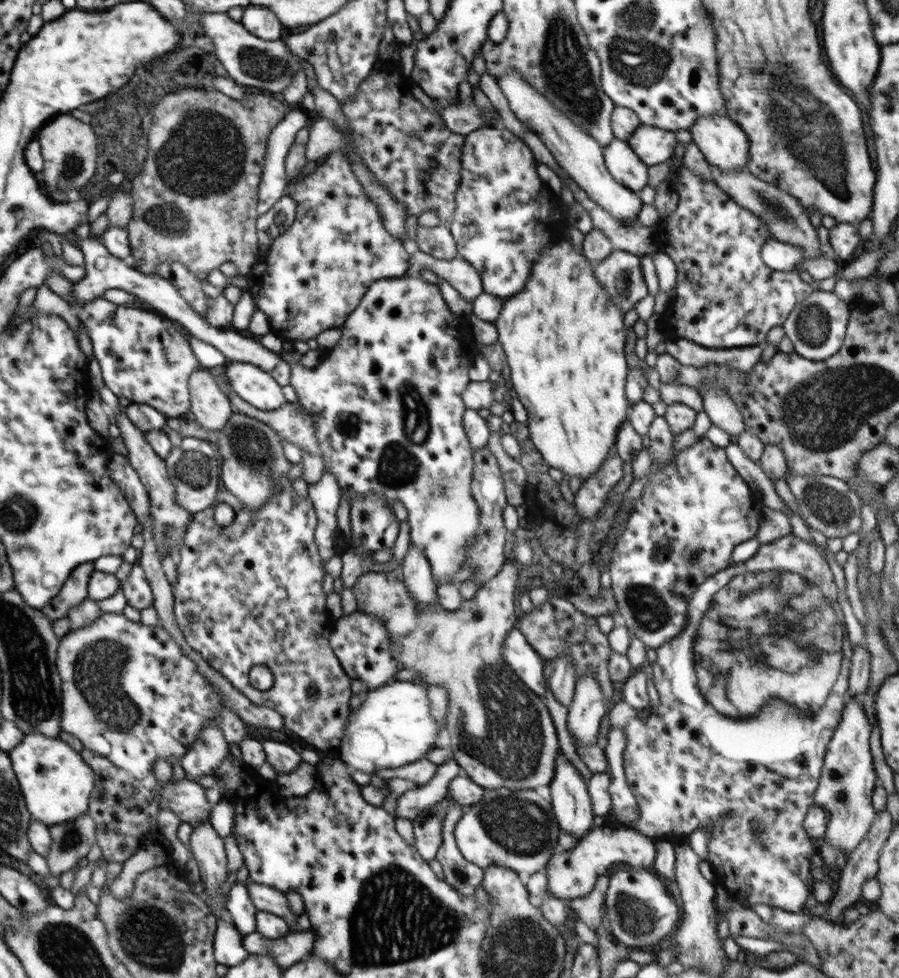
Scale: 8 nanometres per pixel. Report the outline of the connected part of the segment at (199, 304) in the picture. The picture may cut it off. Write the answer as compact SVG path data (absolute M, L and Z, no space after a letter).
M164 261L157 266L156 274L173 284L180 296L200 315L204 316L208 308L208 297L202 291L200 279L197 279L180 262Z

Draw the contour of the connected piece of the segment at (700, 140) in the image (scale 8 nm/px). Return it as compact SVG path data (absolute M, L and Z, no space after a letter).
M726 113L697 118L688 132L710 165L722 172L748 170L748 137Z

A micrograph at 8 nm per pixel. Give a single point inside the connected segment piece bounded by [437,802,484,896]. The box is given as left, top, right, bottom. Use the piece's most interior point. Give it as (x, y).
(465, 877)

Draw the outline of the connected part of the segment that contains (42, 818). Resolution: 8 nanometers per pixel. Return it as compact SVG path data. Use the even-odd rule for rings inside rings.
M38 732L25 734L20 744L9 752L9 757L33 821L50 827L74 821L89 811L89 795L95 779L93 767L88 766L81 754L66 742Z

